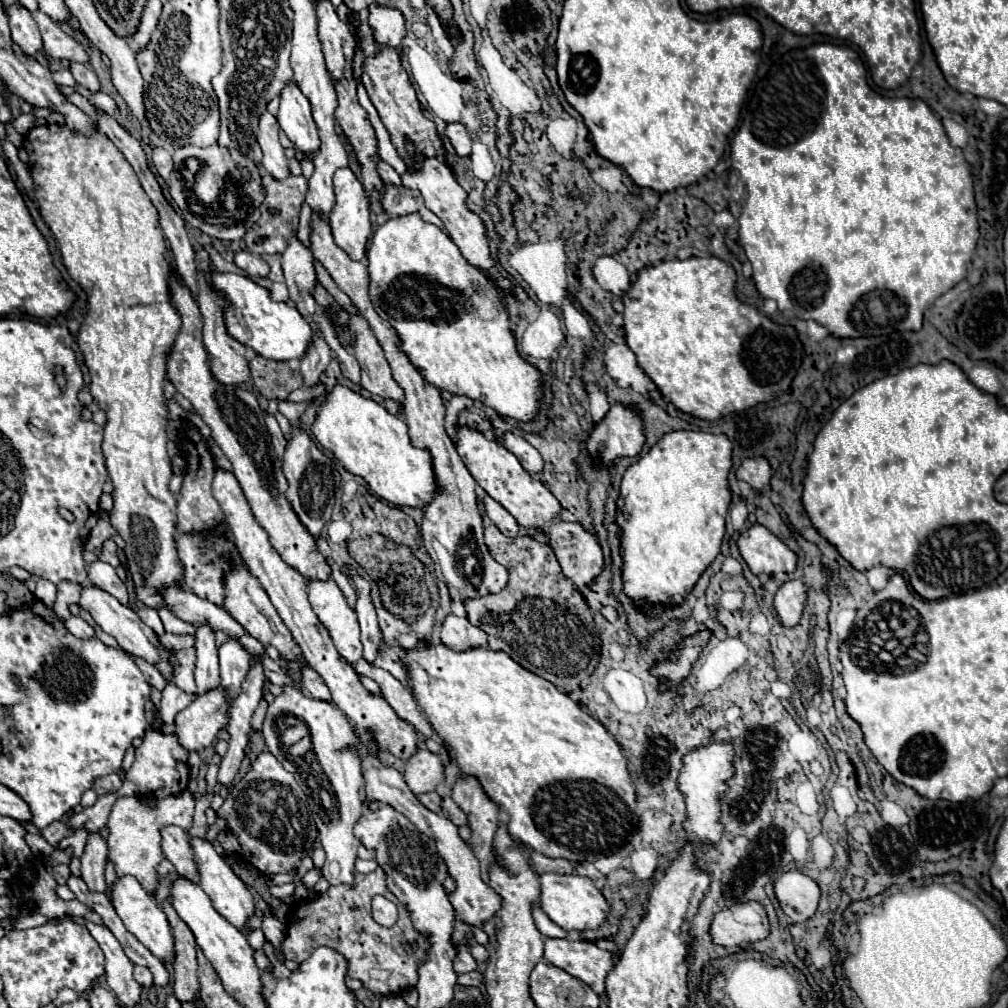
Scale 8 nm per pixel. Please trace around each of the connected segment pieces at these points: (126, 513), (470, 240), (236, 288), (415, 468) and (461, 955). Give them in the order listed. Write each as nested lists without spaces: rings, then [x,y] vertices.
[[[36,125],[32,127],[26,137],[24,137],[24,147],[28,151],[28,167],[30,167],[30,175],[34,181],[34,193],[36,193],[36,201],[40,205],[40,213],[42,219],[46,221],[46,225],[50,227],[50,231],[54,233],[58,245],[60,245],[60,253],[62,253],[62,263],[66,265],[68,273],[72,275],[74,281],[80,283],[80,287],[88,293],[88,315],[84,317],[82,329],[78,333],[78,347],[84,353],[84,363],[88,367],[90,373],[90,393],[94,397],[94,401],[100,405],[100,409],[106,413],[108,421],[104,425],[104,439],[102,439],[102,455],[104,455],[104,465],[108,469],[110,481],[114,485],[112,497],[114,497],[114,507],[110,511],[110,523],[112,527],[120,533],[120,537],[124,539],[124,555],[128,559],[128,573],[134,585],[134,593],[136,599],[144,605],[144,607],[152,607],[152,609],[160,609],[166,607],[164,599],[162,599],[162,591],[174,585],[182,585],[184,579],[184,569],[182,563],[178,559],[178,551],[176,551],[176,495],[170,493],[168,483],[172,477],[172,465],[170,465],[170,457],[166,453],[166,443],[168,443],[168,435],[166,435],[166,425],[168,425],[168,409],[166,409],[166,399],[164,399],[164,381],[166,381],[166,361],[170,357],[170,349],[176,341],[176,335],[180,331],[180,313],[172,307],[170,303],[170,279],[174,277],[174,253],[162,233],[160,227],[160,217],[158,217],[158,209],[152,205],[150,197],[144,193],[138,175],[134,173],[132,165],[124,159],[122,151],[100,131],[100,127],[96,125],[96,131],[92,135],[82,135],[80,131],[72,131],[66,125]]]
[[[428,159],[428,161],[424,161],[422,171],[414,171],[414,173],[410,173],[410,175],[402,175],[402,183],[404,183],[404,187],[408,187],[408,189],[418,189],[418,191],[422,193],[422,197],[424,197],[424,201],[426,201],[426,207],[428,207],[430,211],[434,211],[434,213],[442,219],[442,223],[444,223],[446,229],[448,229],[448,235],[450,235],[452,241],[458,245],[462,257],[464,257],[470,265],[474,265],[474,267],[478,267],[478,269],[486,269],[486,271],[488,271],[488,277],[494,279],[494,283],[496,283],[500,289],[504,289],[506,293],[514,295],[514,285],[512,285],[512,281],[502,275],[500,267],[496,265],[496,261],[494,261],[492,255],[490,255],[486,225],[484,225],[484,221],[480,219],[480,215],[476,215],[474,211],[468,209],[468,201],[466,201],[468,195],[466,195],[466,191],[458,185],[458,181],[454,179],[454,173],[450,171],[450,167],[448,167],[446,163],[442,163],[440,159]]]
[[[212,273],[212,285],[228,297],[228,309],[224,311],[226,329],[232,337],[236,337],[242,345],[252,347],[258,355],[272,359],[272,361],[290,361],[302,359],[314,339],[314,329],[310,323],[298,313],[294,305],[274,301],[270,291],[246,275],[236,273]]]
[[[336,385],[326,401],[322,403],[320,411],[318,411],[318,419],[312,427],[312,433],[316,437],[316,441],[332,451],[336,455],[336,459],[354,475],[362,477],[372,493],[376,493],[378,497],[398,505],[398,507],[426,507],[434,495],[440,491],[440,485],[434,477],[434,465],[432,465],[432,455],[428,449],[420,449],[420,447],[414,447],[412,441],[410,441],[410,435],[408,435],[408,425],[398,419],[396,415],[390,415],[382,405],[378,405],[376,401],[372,399],[364,399],[362,395],[350,391],[348,387],[342,387],[342,385]]]
[[[460,947],[458,949],[456,961],[454,961],[454,969],[456,969],[456,973],[470,973],[470,971],[476,971],[478,969],[476,959],[470,955],[470,951],[466,947]]]

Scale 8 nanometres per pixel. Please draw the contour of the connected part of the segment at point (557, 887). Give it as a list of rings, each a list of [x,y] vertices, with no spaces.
[[[544,873],[544,875],[540,875],[540,885],[542,885],[540,907],[556,925],[560,925],[566,931],[598,929],[610,913],[610,901],[602,895],[596,881],[592,881],[588,877],[580,877],[576,873],[572,873],[572,875]]]

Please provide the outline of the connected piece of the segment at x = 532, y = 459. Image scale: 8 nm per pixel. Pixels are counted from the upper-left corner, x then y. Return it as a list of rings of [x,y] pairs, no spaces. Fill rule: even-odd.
[[[506,433],[502,437],[502,443],[504,447],[514,453],[518,457],[518,461],[522,463],[522,467],[530,473],[530,475],[536,475],[544,469],[544,461],[542,461],[542,455],[538,453],[536,447],[532,447],[526,439],[522,439],[520,435],[514,435],[514,433]]]

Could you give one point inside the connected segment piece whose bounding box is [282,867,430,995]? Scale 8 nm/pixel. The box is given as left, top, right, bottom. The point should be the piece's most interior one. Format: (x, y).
(386, 959)

